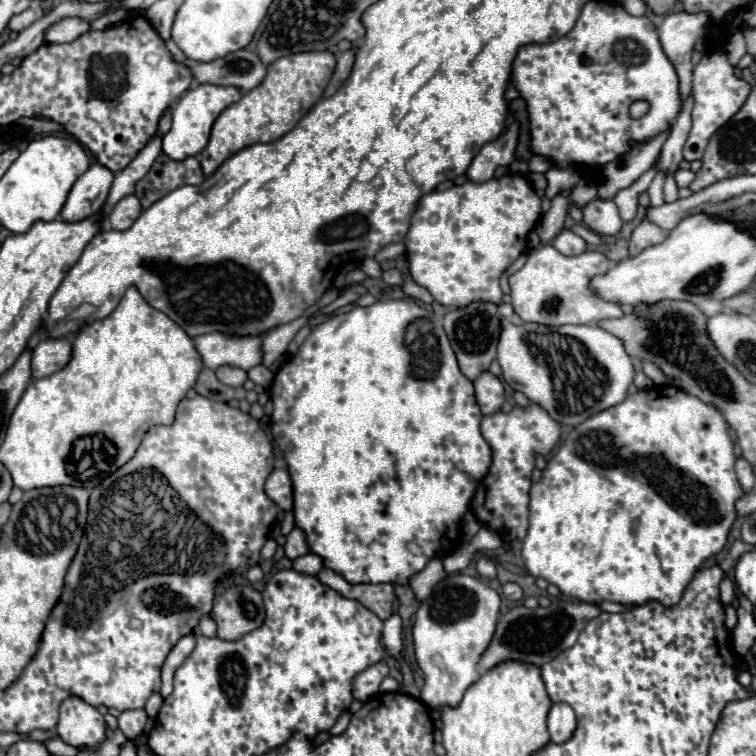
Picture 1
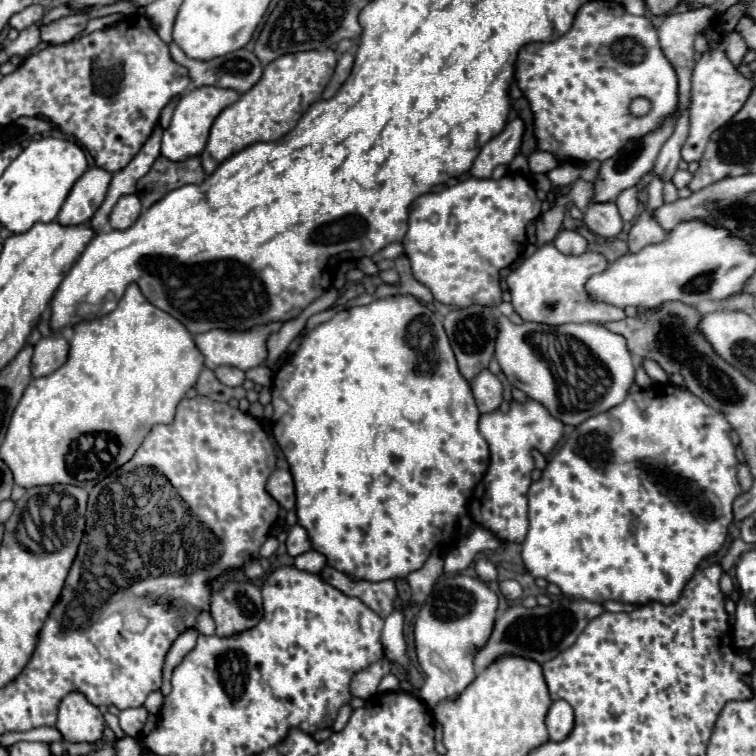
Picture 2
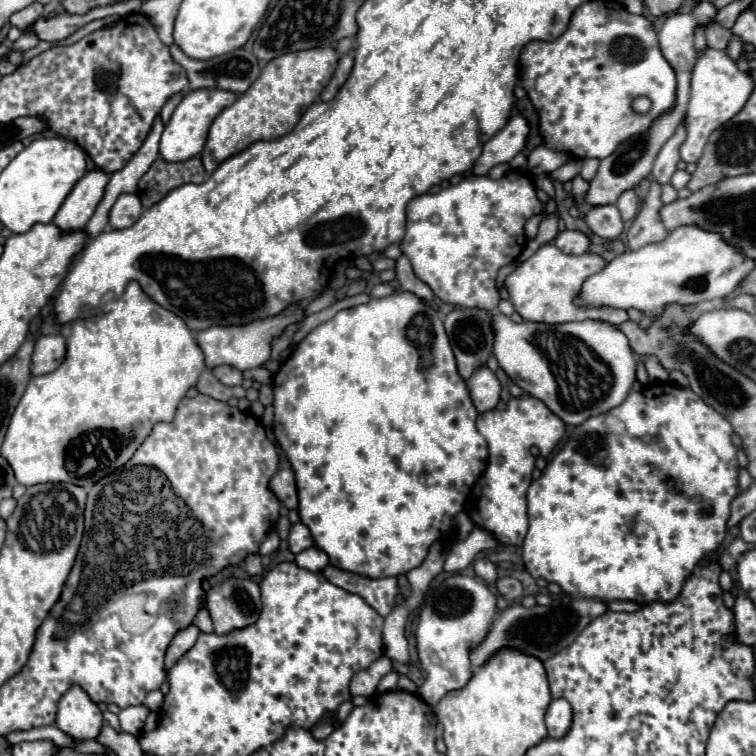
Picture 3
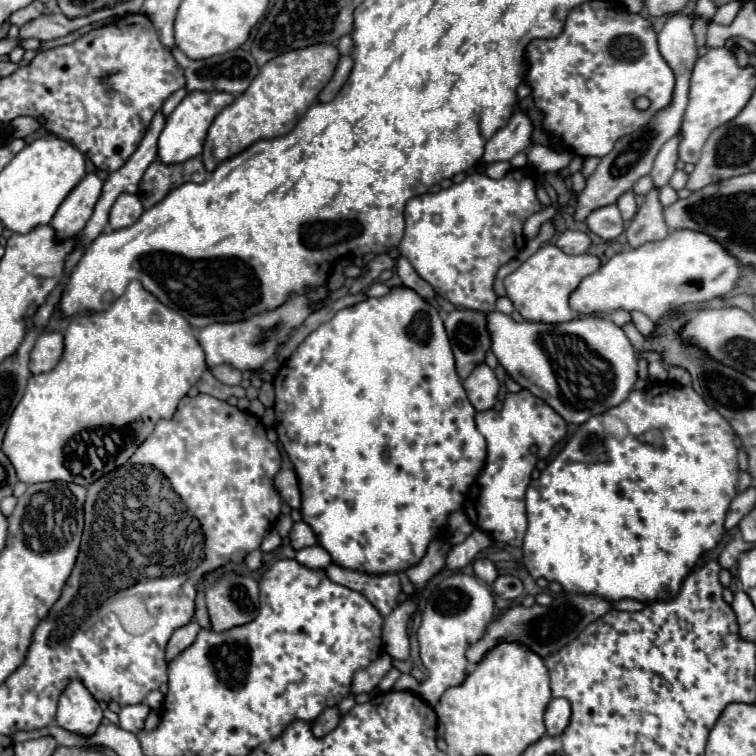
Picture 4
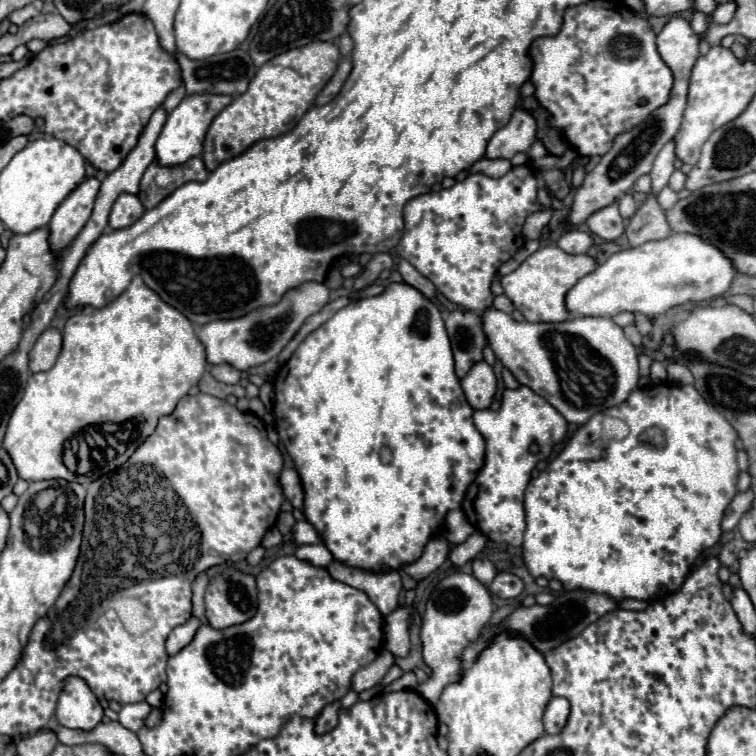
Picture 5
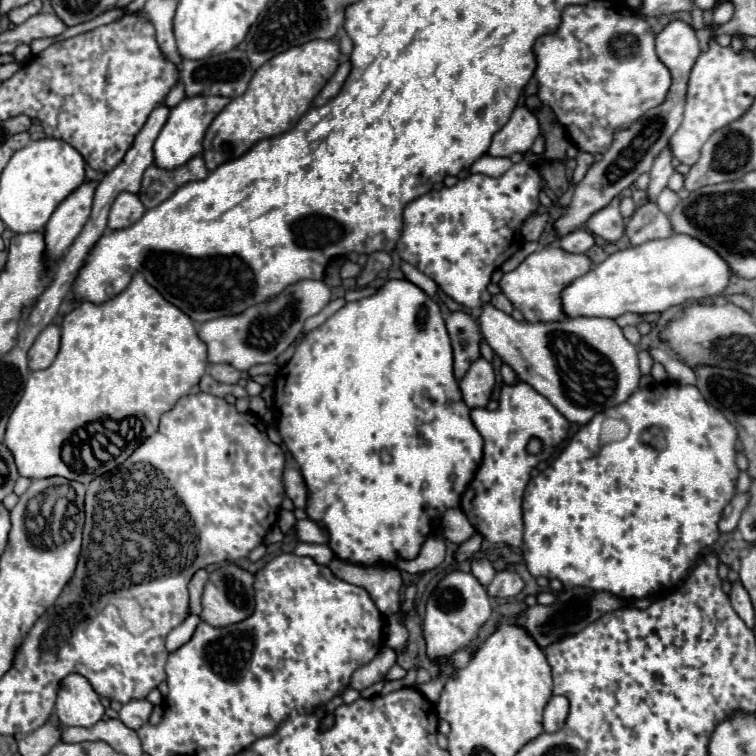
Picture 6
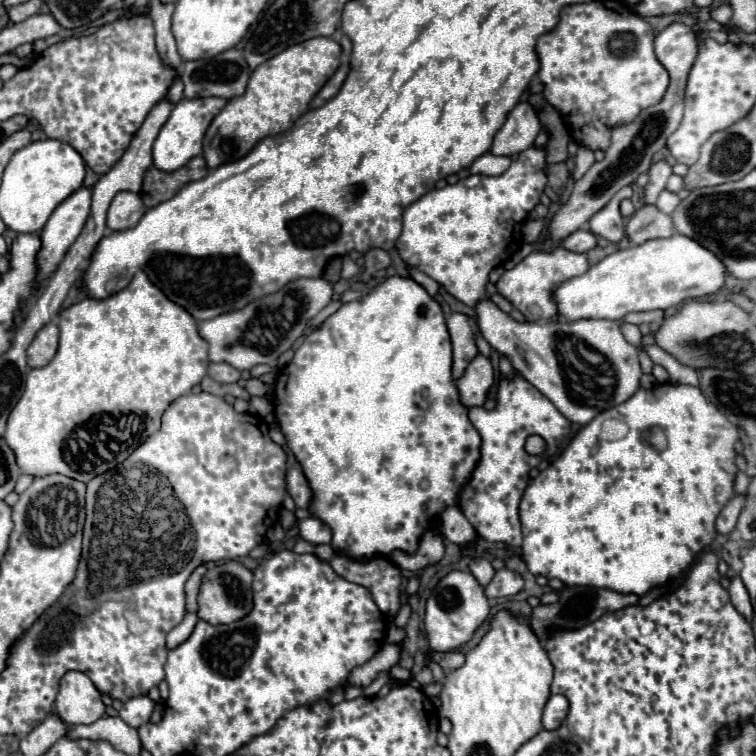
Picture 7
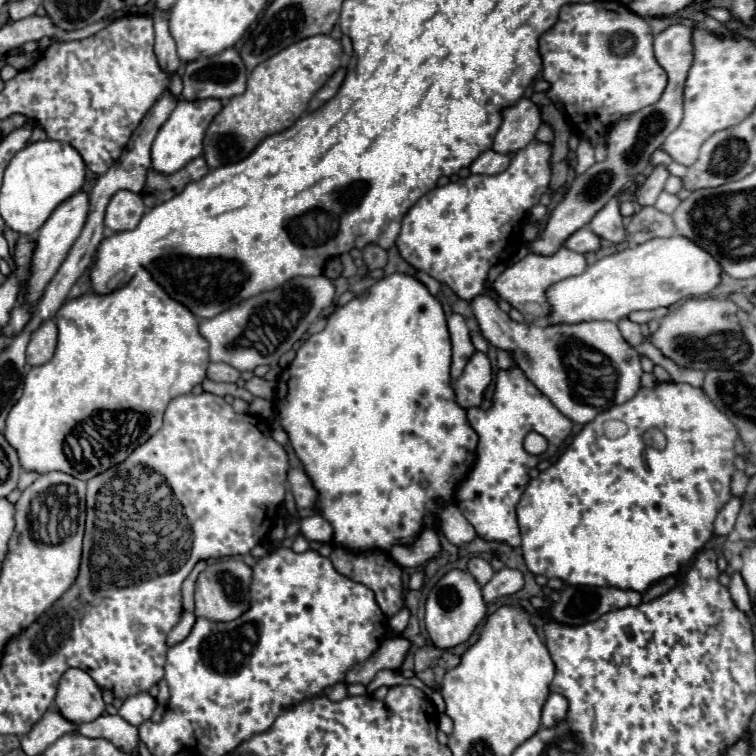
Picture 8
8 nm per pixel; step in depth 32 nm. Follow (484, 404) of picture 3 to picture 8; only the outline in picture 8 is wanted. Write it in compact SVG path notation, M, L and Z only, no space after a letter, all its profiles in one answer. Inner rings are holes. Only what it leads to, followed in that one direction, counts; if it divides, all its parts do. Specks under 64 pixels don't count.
M474 352L462 372L462 376L454 382L454 394L460 408L468 410L482 402L482 394L492 380L492 368L484 352Z

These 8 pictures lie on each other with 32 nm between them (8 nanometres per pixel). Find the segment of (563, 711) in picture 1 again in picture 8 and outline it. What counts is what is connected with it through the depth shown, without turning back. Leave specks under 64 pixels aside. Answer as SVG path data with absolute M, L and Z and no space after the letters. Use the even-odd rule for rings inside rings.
M550 694L542 708L542 726L546 728L556 726L560 720L564 720L566 712L568 712L568 700L560 694Z

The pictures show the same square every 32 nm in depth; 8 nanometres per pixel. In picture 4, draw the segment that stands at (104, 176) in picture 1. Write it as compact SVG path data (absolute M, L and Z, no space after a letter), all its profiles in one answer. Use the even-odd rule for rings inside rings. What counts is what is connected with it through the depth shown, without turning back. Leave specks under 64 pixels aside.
M88 174L60 204L56 210L50 226L54 228L54 238L58 242L74 238L82 232L86 222L90 220L96 200L100 198L100 188L104 180L100 180L96 174Z

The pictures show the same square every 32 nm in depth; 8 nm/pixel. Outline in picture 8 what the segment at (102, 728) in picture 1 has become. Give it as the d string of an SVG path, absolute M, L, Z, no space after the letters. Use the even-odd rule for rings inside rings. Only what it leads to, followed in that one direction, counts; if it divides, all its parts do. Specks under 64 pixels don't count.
M68 668L60 678L54 706L64 712L68 720L76 720L76 724L96 720L96 716L104 712L102 690L88 672Z

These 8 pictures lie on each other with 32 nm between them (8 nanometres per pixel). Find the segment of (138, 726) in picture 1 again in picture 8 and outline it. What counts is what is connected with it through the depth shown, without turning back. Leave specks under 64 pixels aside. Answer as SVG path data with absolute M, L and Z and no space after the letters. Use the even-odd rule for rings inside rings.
M140 692L136 696L130 696L124 700L122 708L118 710L118 714L128 720L134 726L140 726L142 722L150 720L152 712L156 708L156 698L152 698L148 692Z

